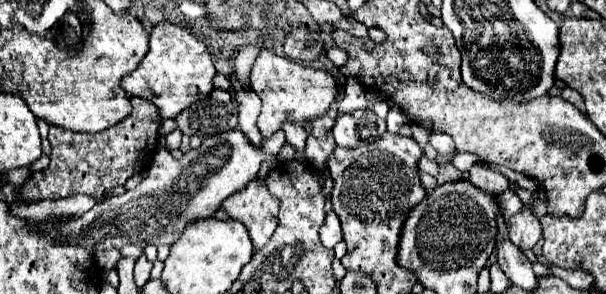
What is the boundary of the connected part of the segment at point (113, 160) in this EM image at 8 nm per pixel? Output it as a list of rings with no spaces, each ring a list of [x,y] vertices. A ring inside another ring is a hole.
[[[131,97],[131,105],[133,111],[129,113],[129,117],[101,133],[85,135],[65,131],[61,127],[51,127],[49,131],[49,143],[53,149],[49,155],[51,163],[45,171],[33,173],[29,177],[29,181],[21,187],[21,197],[27,203],[43,199],[63,199],[73,193],[85,193],[101,199],[105,191],[117,185],[125,185],[129,177],[141,173],[151,163],[157,151],[161,117],[157,113],[157,107],[147,99]]]

